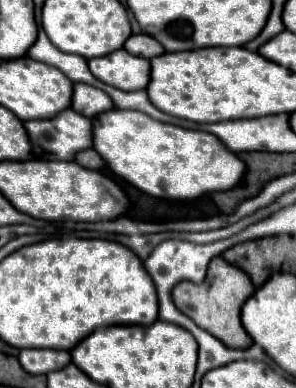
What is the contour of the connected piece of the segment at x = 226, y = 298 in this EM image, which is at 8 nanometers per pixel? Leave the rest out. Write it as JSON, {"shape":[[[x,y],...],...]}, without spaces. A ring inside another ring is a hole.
{"shape":[[[215,257],[209,263],[209,271],[205,281],[201,283],[191,283],[191,281],[181,281],[173,289],[173,303],[181,313],[191,317],[201,329],[209,331],[229,347],[249,347],[253,339],[247,335],[247,331],[241,325],[241,307],[243,303],[251,297],[255,291],[249,275],[241,271],[239,267],[227,263],[223,257]]]}

